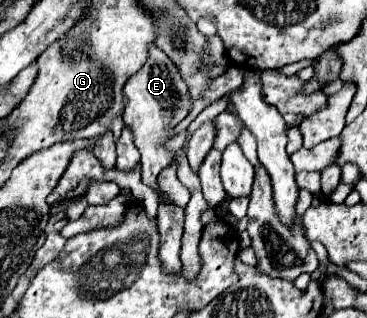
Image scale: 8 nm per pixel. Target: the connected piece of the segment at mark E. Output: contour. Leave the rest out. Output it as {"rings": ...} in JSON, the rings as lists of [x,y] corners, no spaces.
{"rings":[[[157,46],[149,48],[149,58],[139,72],[129,76],[123,86],[123,120],[133,128],[135,144],[141,152],[142,182],[157,190],[155,178],[157,174],[171,164],[173,156],[163,148],[163,142],[173,136],[173,128],[187,116],[191,110],[191,102],[187,100],[187,86],[183,84],[175,64],[171,64],[169,56],[163,54]]]}

